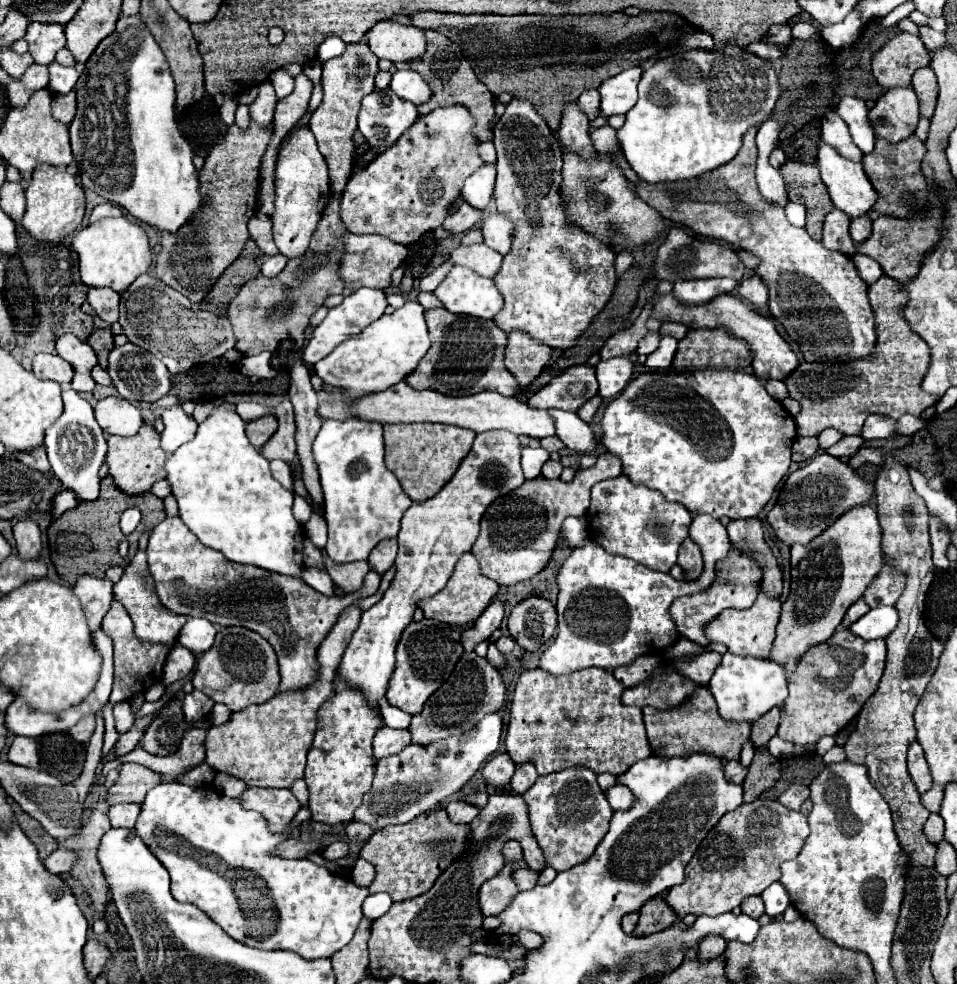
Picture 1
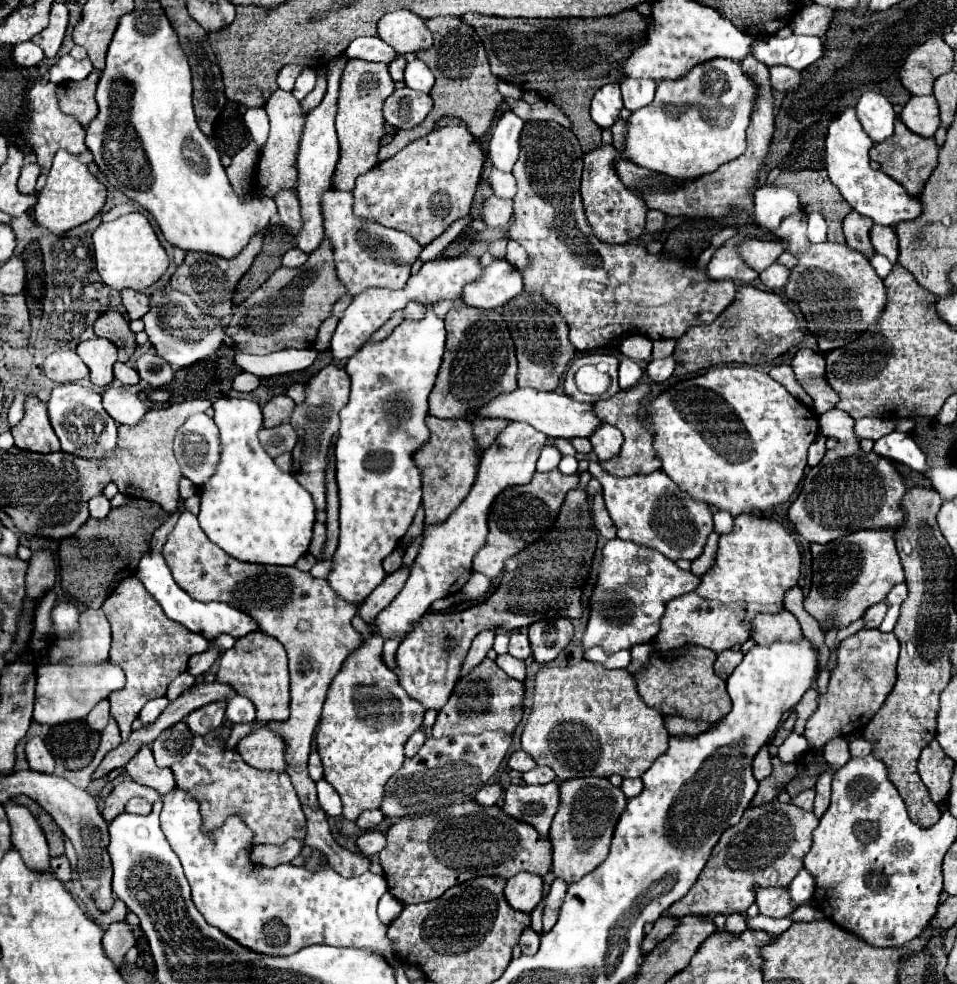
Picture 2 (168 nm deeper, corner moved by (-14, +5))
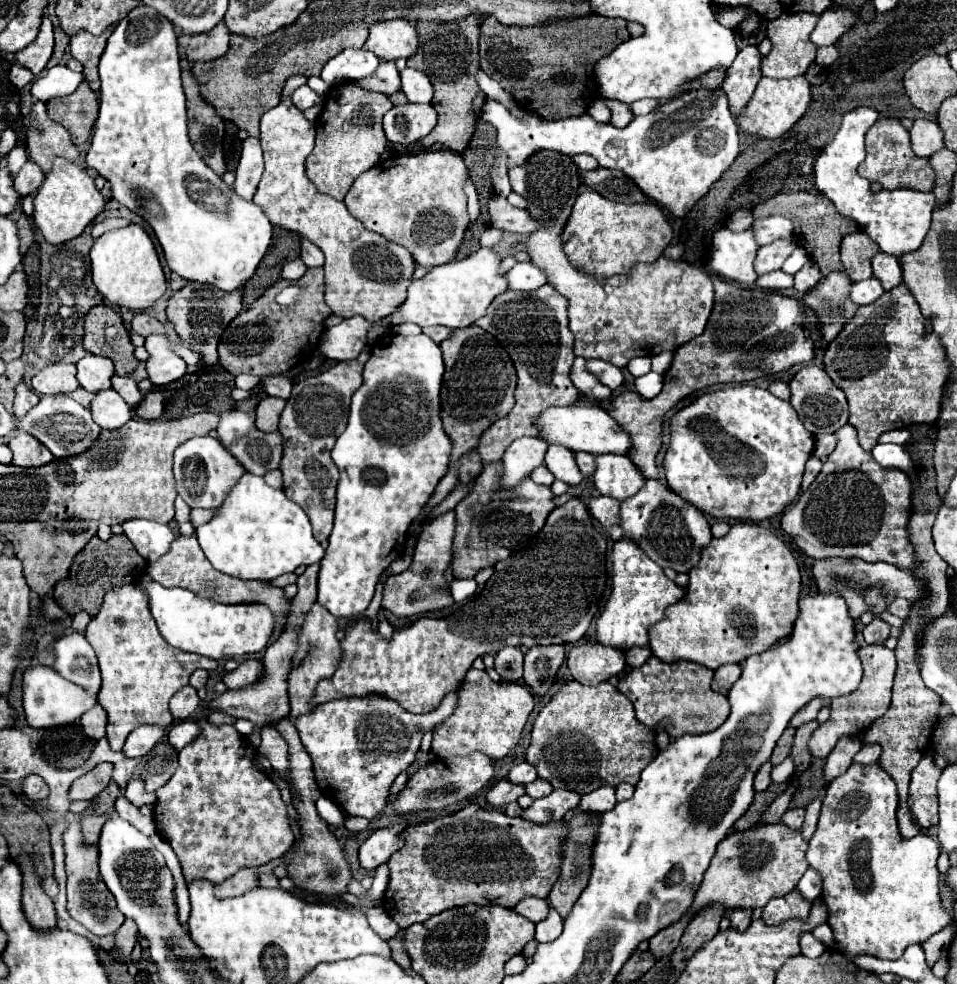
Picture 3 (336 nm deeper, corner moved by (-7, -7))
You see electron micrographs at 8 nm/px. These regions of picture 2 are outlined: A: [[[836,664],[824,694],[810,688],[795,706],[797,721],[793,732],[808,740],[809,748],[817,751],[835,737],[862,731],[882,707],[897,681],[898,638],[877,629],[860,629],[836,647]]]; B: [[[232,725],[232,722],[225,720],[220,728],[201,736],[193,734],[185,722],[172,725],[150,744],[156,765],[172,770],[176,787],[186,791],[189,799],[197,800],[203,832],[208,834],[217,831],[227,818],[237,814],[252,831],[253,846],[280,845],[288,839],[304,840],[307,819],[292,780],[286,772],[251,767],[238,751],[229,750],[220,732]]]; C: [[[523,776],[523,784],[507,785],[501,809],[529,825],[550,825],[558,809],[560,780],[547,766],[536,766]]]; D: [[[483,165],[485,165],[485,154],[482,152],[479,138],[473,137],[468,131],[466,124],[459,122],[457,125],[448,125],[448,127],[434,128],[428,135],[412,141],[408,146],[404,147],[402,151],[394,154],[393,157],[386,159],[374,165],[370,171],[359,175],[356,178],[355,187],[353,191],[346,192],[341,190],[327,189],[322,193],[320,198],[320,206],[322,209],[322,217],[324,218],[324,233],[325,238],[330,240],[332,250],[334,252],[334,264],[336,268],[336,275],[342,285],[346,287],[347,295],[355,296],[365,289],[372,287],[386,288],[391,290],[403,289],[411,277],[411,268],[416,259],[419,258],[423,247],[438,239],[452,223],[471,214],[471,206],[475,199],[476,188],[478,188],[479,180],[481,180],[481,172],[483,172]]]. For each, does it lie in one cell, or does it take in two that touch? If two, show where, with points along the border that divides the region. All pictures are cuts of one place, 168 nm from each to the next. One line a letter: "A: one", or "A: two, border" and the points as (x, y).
A: two, border (820, 693), (815, 710), (805, 722), (803, 735)
B: two, border (195, 735), (191, 739), (191, 746), (187, 752), (168, 767)
C: two, border (556, 780), (554, 779), (544, 784), (524, 783)
D: two, border (351, 191), (352, 209), (358, 217), (374, 219), (388, 227), (404, 230), (422, 248)

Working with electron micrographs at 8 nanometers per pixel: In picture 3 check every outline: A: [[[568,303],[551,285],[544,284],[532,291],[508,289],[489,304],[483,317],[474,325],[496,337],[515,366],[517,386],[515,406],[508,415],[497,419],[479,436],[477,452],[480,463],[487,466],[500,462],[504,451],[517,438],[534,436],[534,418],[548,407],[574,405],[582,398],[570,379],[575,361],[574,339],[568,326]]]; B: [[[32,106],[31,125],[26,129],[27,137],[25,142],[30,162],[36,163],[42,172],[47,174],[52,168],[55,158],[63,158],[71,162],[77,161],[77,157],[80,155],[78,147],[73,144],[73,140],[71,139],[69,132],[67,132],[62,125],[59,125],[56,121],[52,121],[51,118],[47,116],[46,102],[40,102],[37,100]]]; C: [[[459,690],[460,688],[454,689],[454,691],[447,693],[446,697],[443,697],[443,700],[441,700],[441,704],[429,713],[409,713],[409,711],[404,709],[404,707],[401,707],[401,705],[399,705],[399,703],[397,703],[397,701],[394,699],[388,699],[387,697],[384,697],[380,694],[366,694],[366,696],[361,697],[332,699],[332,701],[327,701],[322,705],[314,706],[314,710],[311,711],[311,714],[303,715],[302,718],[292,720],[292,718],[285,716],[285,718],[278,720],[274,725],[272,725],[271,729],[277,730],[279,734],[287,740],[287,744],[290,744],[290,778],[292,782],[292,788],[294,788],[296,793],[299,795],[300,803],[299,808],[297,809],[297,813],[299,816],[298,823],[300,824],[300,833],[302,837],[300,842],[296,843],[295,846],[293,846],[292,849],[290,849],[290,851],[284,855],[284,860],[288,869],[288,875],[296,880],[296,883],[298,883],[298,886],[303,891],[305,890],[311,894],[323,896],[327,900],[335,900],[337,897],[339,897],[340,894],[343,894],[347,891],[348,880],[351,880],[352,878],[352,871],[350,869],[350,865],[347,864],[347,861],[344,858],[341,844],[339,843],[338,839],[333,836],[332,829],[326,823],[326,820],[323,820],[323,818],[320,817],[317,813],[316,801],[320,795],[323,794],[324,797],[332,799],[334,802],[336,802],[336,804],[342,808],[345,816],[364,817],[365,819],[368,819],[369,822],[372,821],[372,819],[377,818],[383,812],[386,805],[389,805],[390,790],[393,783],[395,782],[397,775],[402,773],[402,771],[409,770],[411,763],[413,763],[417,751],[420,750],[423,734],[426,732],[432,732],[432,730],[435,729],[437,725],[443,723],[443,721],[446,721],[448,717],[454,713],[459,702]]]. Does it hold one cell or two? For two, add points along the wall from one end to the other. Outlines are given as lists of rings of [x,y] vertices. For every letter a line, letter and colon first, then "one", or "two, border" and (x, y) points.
A: one
B: one
C: two, border (294, 720), (300, 742), (311, 760), (314, 780), (322, 793)

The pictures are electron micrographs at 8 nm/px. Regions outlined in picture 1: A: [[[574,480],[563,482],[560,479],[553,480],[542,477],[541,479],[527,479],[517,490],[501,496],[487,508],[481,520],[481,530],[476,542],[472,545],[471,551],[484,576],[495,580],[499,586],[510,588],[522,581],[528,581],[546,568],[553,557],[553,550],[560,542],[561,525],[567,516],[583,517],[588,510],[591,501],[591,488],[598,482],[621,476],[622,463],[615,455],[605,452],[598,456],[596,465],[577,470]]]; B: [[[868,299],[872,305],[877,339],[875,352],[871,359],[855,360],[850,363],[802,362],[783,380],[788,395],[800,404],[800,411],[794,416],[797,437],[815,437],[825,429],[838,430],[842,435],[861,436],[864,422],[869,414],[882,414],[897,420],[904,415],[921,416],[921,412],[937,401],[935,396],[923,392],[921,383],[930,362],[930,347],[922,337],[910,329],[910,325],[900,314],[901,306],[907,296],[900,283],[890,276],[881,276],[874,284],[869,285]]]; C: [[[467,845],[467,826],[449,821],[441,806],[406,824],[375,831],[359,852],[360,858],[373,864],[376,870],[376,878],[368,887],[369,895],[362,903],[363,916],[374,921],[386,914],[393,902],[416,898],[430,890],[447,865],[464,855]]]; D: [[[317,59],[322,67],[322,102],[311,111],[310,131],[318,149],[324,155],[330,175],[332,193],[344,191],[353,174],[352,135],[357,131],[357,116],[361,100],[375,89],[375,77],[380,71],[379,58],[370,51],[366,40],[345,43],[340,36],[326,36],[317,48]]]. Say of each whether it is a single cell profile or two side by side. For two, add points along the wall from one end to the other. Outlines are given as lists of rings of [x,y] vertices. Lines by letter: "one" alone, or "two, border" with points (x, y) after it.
A: one
B: one
C: two, border (369, 894), (375, 891), (383, 891), (393, 901)
D: two, border (345, 43), (341, 54), (320, 64)

